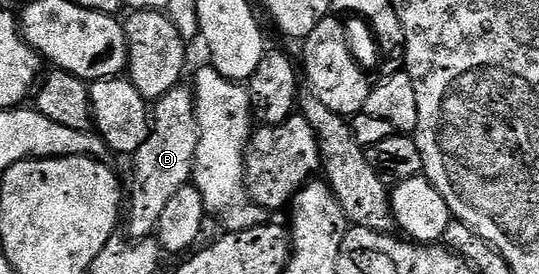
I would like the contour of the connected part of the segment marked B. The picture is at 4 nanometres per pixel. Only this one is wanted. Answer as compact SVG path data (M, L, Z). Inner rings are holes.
M187 84L174 86L154 103L151 135L133 155L135 175L131 178L131 207L125 210L126 233L132 239L152 237L158 231L161 211L176 192L181 192L181 188L192 181L198 139L194 89Z

